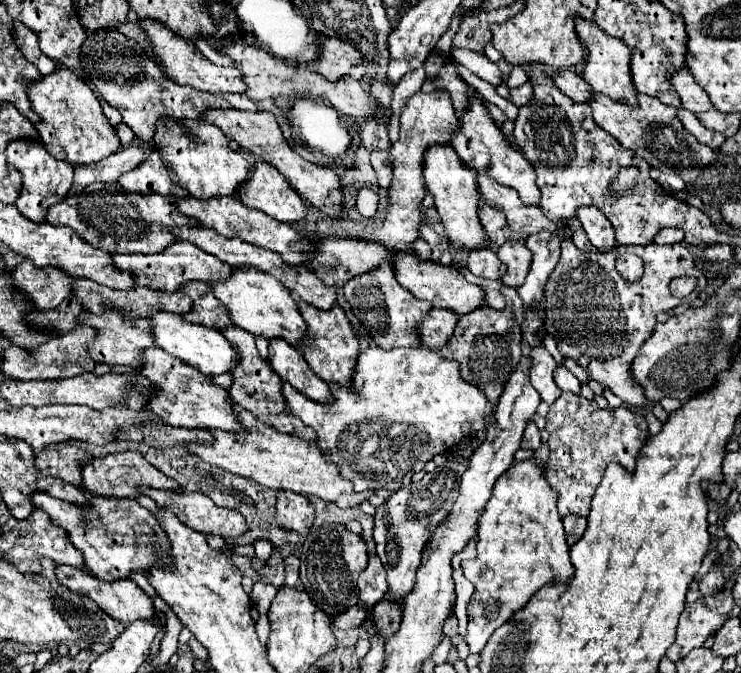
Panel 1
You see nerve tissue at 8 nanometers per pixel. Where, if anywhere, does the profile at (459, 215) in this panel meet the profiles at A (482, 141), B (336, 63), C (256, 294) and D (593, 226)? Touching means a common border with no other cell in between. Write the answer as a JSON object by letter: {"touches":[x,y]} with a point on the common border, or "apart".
{"A":{"touches":[460,160]},"B":"apart","C":"apart","D":"apart"}

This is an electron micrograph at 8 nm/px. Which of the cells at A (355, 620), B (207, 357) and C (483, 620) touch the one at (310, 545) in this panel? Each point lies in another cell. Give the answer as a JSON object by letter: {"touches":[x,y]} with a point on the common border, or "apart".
{"A":{"touches":[345,610]},"B":"apart","C":"apart"}

